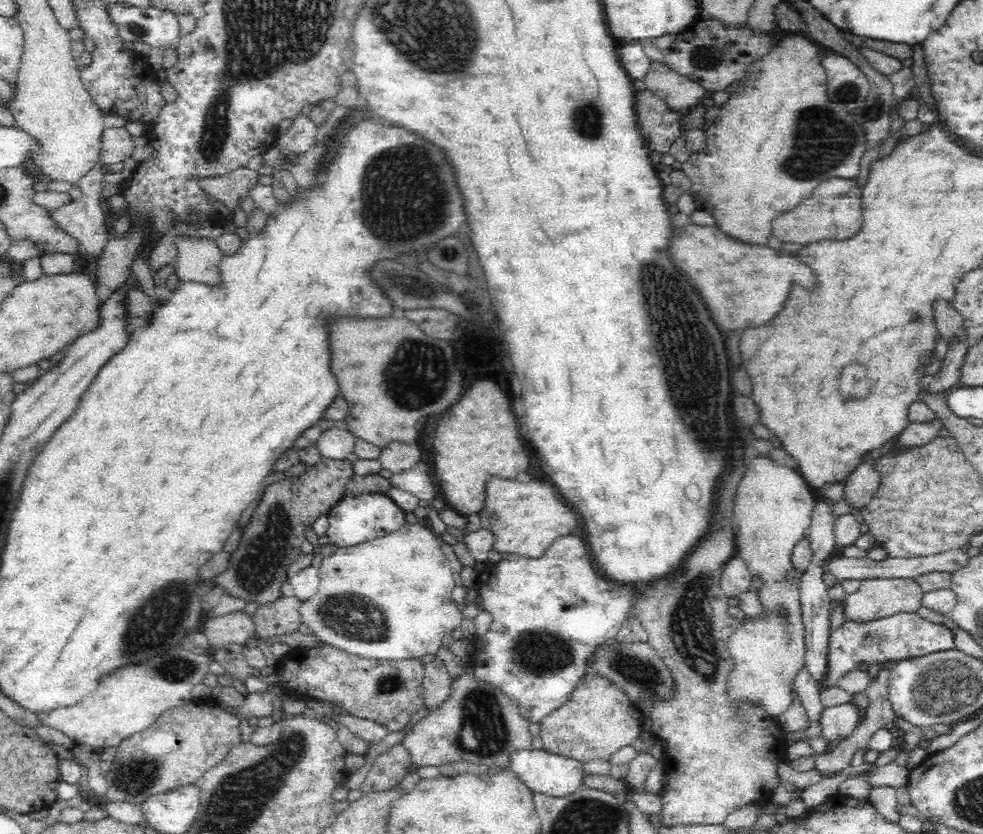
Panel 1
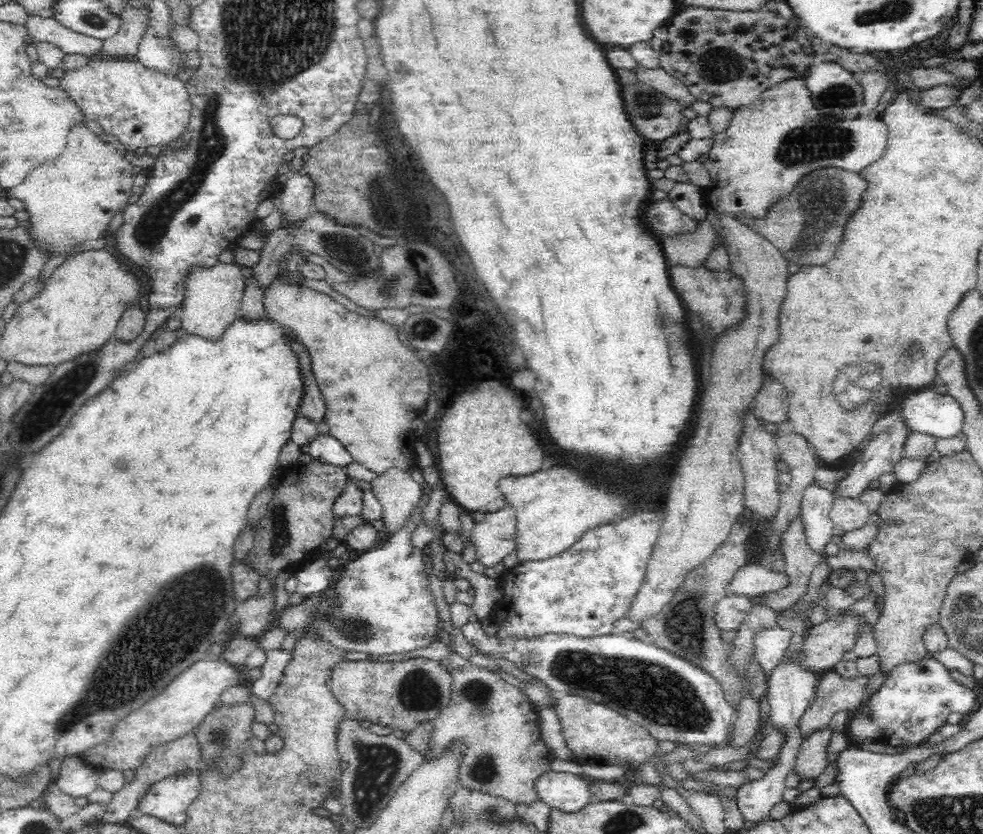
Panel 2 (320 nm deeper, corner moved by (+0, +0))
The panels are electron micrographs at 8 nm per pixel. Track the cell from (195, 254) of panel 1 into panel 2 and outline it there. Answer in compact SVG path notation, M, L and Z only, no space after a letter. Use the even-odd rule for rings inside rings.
M218 262L212 266L196 265L190 267L183 278L184 296L181 308L178 312L182 327L188 333L198 333L206 339L217 339L228 323L231 323L238 316L239 306L241 305L244 292L244 276L238 264Z

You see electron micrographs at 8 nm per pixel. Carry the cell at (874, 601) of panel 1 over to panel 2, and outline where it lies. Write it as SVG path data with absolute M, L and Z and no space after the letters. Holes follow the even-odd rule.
M844 612L810 627L802 644L806 651L802 665L812 667L818 674L832 670L844 658L845 652L851 651L860 630L868 628L868 624L866 614Z

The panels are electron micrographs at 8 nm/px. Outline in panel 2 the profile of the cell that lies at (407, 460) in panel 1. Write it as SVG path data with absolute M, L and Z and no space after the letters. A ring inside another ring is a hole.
M388 468L384 474L371 480L371 489L383 507L386 536L400 531L402 521L420 504L424 493L421 484L412 478L412 473L412 470Z

